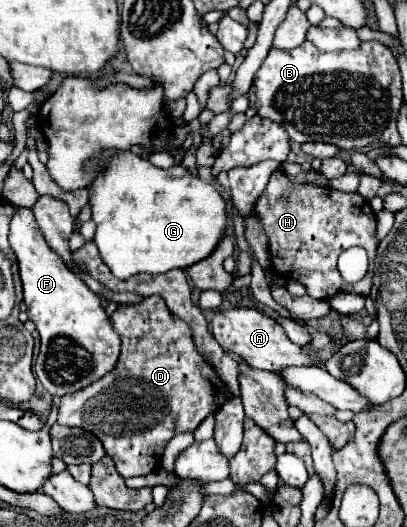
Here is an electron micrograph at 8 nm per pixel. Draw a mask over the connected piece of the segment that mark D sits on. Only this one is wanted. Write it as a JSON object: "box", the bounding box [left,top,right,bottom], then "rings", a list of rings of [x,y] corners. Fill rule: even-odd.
{"box":[58,295,232,477],"rings":[[[152,295],[136,305],[120,305],[112,315],[112,325],[122,339],[118,365],[86,389],[62,397],[58,407],[58,423],[64,427],[80,427],[94,433],[102,441],[106,453],[112,457],[118,473],[122,477],[136,477],[150,473],[149,459],[155,459],[158,465],[164,447],[174,435],[194,431],[206,417],[214,415],[232,393],[216,375],[214,367],[210,367],[194,347],[190,325],[174,317],[162,297]]]}

